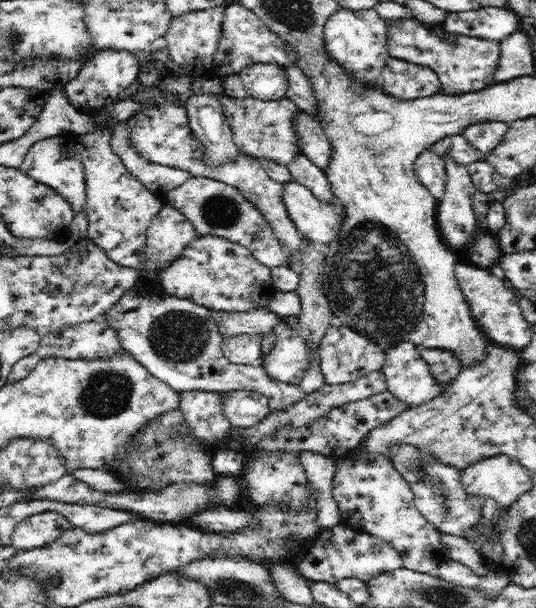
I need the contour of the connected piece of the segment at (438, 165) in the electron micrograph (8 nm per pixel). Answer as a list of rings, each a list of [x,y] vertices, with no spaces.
[[[432,147],[421,150],[413,162],[413,170],[419,182],[423,183],[437,200],[443,196],[447,169],[439,149]]]

